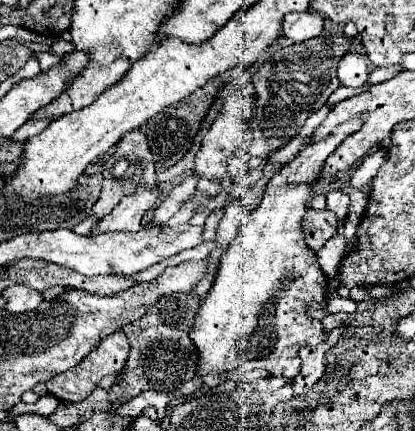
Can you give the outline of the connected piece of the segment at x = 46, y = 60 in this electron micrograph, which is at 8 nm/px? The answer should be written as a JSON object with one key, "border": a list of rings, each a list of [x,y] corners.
{"border":[[[39,51],[39,53],[37,53],[37,59],[39,59],[39,63],[41,63],[41,71],[47,71],[49,67],[53,67],[55,63],[61,61],[59,55],[55,55],[55,53],[45,53],[45,51]]]}

